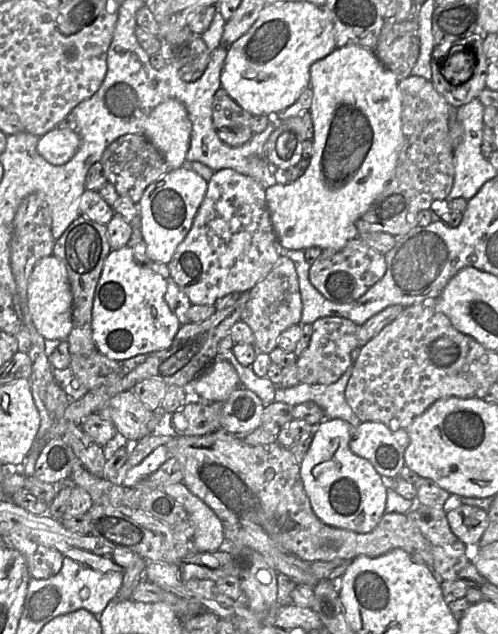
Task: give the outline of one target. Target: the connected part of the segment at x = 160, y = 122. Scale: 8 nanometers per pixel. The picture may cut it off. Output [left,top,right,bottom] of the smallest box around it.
[143,99,191,170]

